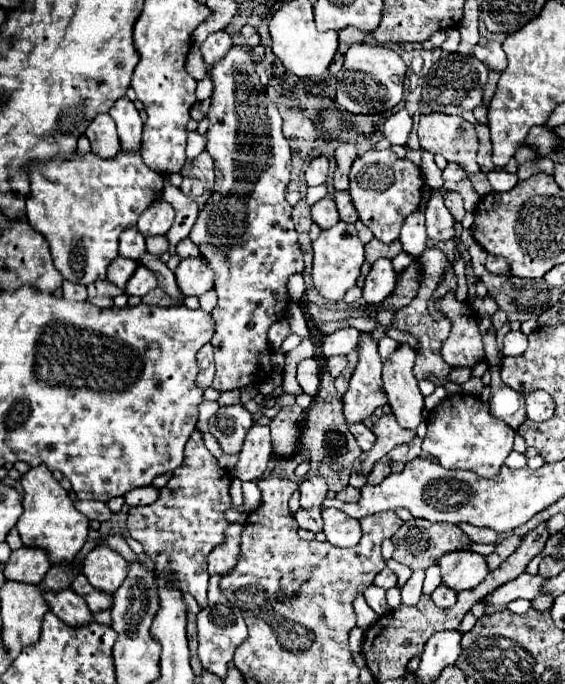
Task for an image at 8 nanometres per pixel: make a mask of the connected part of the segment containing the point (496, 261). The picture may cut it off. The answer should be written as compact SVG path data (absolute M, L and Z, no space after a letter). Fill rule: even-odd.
M487 256L487 262L485 262L485 268L489 270L489 272L493 272L493 274L507 274L507 276L511 276L511 272L509 272L509 266L507 266L507 262L505 262L505 258L499 258L499 256Z

